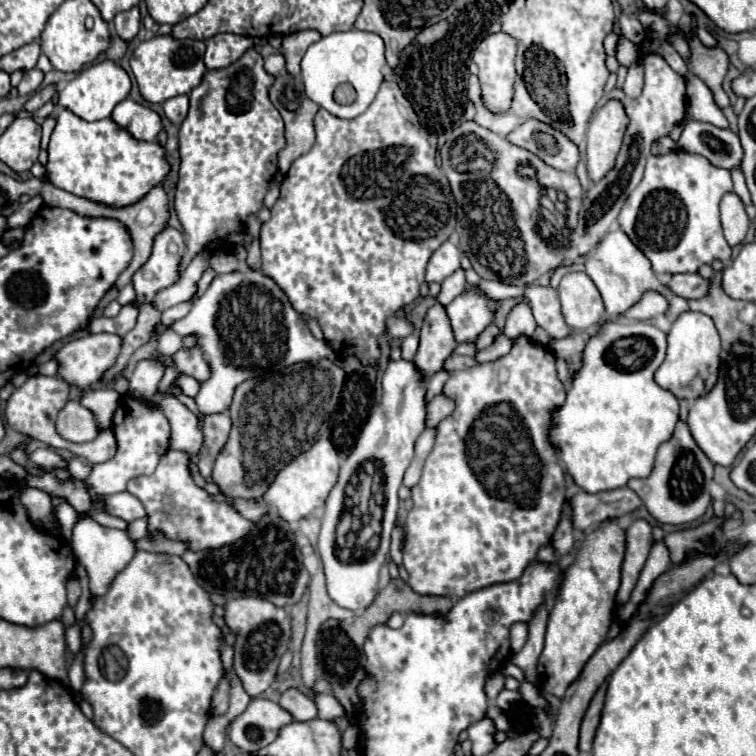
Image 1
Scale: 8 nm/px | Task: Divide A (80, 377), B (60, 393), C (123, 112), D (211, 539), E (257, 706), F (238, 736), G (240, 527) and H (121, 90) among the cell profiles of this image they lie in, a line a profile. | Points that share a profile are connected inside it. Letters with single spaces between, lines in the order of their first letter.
A
B
C
D G
E F
H

